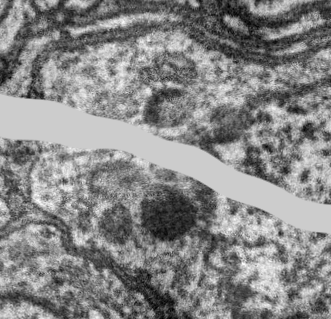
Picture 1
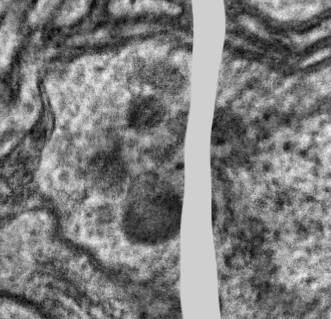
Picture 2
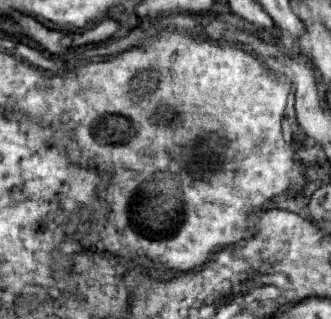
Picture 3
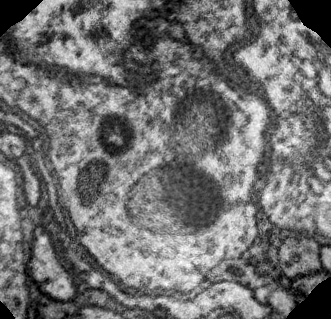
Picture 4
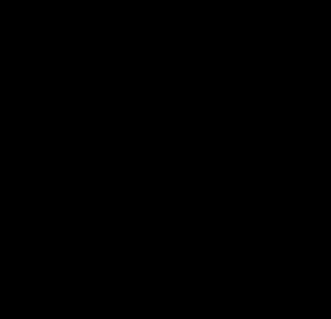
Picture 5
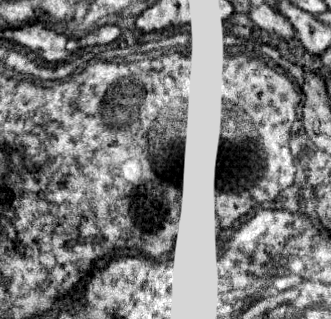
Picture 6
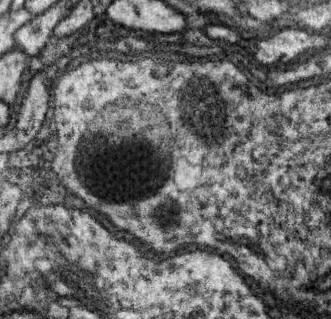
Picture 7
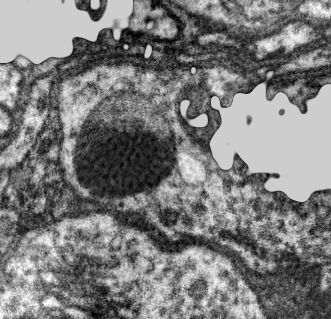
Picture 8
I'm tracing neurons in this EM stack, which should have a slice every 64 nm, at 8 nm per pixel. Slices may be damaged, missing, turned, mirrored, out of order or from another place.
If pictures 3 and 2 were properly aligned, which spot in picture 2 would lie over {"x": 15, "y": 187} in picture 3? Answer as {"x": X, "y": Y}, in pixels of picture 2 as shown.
{"x": 323, "y": 187}

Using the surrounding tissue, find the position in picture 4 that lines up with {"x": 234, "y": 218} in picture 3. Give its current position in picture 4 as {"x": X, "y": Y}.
{"x": 253, "y": 180}

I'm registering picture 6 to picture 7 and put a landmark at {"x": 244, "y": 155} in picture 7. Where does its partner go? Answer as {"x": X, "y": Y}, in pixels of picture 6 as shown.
{"x": 70, "y": 153}

